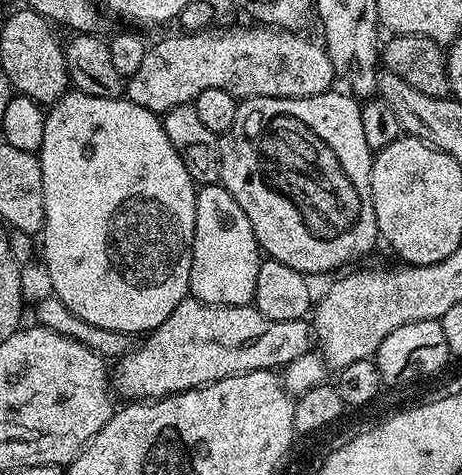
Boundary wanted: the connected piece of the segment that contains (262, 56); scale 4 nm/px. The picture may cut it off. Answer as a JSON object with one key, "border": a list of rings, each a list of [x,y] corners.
{"border":[[[253,27],[257,29],[233,29],[230,33],[213,33],[214,31],[202,31],[199,33],[182,32],[181,37],[165,37],[162,41],[153,41],[147,51],[147,56],[143,59],[142,66],[139,71],[135,71],[135,75],[131,75],[127,79],[127,99],[131,103],[135,103],[139,107],[143,107],[152,113],[163,115],[167,110],[174,109],[180,105],[187,105],[194,101],[199,95],[203,95],[203,91],[211,91],[218,89],[219,91],[227,91],[232,97],[238,99],[248,99],[251,97],[314,97],[320,93],[328,93],[334,88],[335,74],[333,64],[329,56],[325,54],[324,48],[320,44],[317,45],[313,41],[308,41],[305,35],[298,35],[288,31],[278,31],[272,27]]]}

